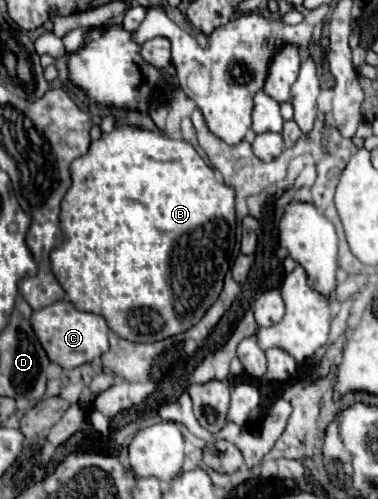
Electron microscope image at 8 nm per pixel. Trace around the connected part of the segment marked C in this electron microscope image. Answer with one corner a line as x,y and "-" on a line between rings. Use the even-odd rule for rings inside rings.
54,302
52,306
46,306
44,310
38,310
32,314
32,326
36,330
36,336
40,338
40,344
44,346
48,358
52,362
58,362
62,368
76,368
86,362
96,360
104,352
108,352
108,324
102,316
80,312
70,302

